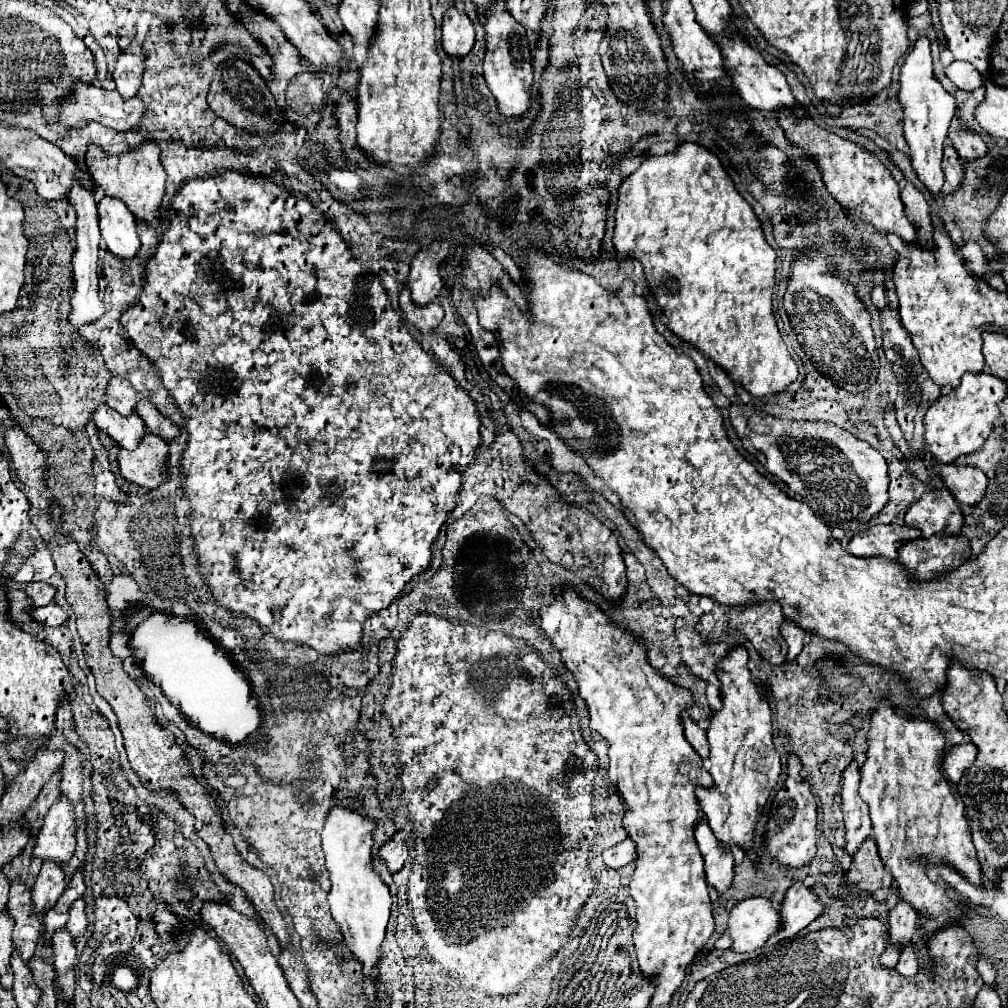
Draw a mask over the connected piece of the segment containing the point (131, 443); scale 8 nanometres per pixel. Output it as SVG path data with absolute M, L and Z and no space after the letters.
M106 403L98 405L98 409L92 415L92 421L102 433L110 435L120 447L126 449L138 447L142 435L146 435L146 427L136 413L132 413L130 417L122 417L114 409L106 407Z

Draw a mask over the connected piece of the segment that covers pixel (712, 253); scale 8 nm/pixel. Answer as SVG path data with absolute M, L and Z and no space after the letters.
M680 143L672 153L644 159L642 165L622 181L618 189L618 209L616 209L616 231L614 231L614 245L622 257L632 257L642 263L644 277L658 301L658 305L664 309L664 315L668 317L668 329L680 339L696 347L702 355L706 355L710 361L714 361L722 371L726 371L736 383L740 383L752 397L764 399L770 395L780 395L786 391L790 383L798 379L798 367L792 361L788 347L782 341L782 335L778 331L776 319L772 315L772 291L774 291L774 273L776 273L776 253L766 243L762 235L760 221L756 219L752 207L744 201L744 197L736 191L730 175L720 165L720 159L710 153L708 149L696 145L696 143Z

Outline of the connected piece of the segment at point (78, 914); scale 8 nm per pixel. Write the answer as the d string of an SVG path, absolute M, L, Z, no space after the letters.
M78 899L72 907L70 907L70 919L66 923L66 929L74 935L74 937L82 937L86 933L86 927L88 927L88 919L86 919L86 901L84 899Z

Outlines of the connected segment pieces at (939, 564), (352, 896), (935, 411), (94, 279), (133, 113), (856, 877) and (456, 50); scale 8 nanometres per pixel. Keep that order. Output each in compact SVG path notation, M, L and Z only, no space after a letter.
M938 533L930 539L918 537L898 549L898 563L916 571L920 579L932 579L936 573L956 569L972 555L970 543L964 535Z
M334 805L326 815L322 831L322 851L332 883L328 895L330 911L344 933L346 947L364 965L364 973L374 973L374 967L380 959L380 945L384 941L384 931L390 919L392 905L388 885L372 867L372 845L376 827L378 823L372 817L360 815L352 807Z
M972 375L962 377L960 387L952 389L934 401L924 417L924 449L938 463L952 463L960 455L970 455L978 451L994 429L996 419L1000 419L998 403L1006 397L1006 383L994 375Z
M74 185L70 189L70 203L78 213L76 221L76 251L72 257L72 267L74 267L74 293L70 295L72 301L72 311L70 311L70 323L74 329L82 327L84 323L92 323L102 317L104 313L104 303L98 299L98 243L100 243L100 229L98 229L98 211L96 211L96 201L94 193L82 185Z
M76 83L74 93L62 103L60 123L50 123L50 129L58 131L58 133L66 133L72 127L84 127L90 121L96 121L96 123L102 123L104 127L112 127L116 131L138 131L144 113L146 113L146 105L142 103L140 97L124 99L122 95L118 95L118 91L106 91L106 89L100 89L94 85Z
M868 837L860 851L854 855L850 871L846 873L846 883L852 891L862 891L874 895L874 891L892 885L890 871L880 863L878 849L872 837Z
M456 7L444 13L442 21L442 49L450 57L468 55L474 45L474 27L468 15Z

